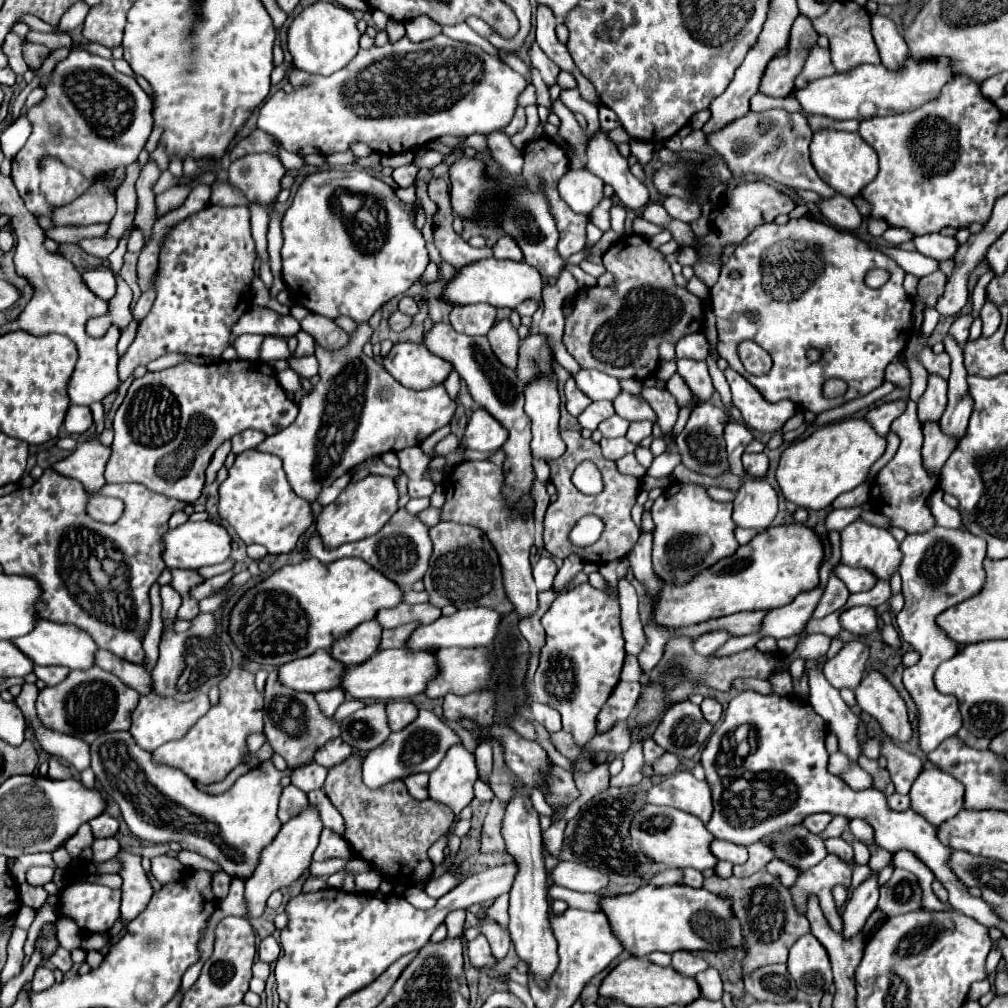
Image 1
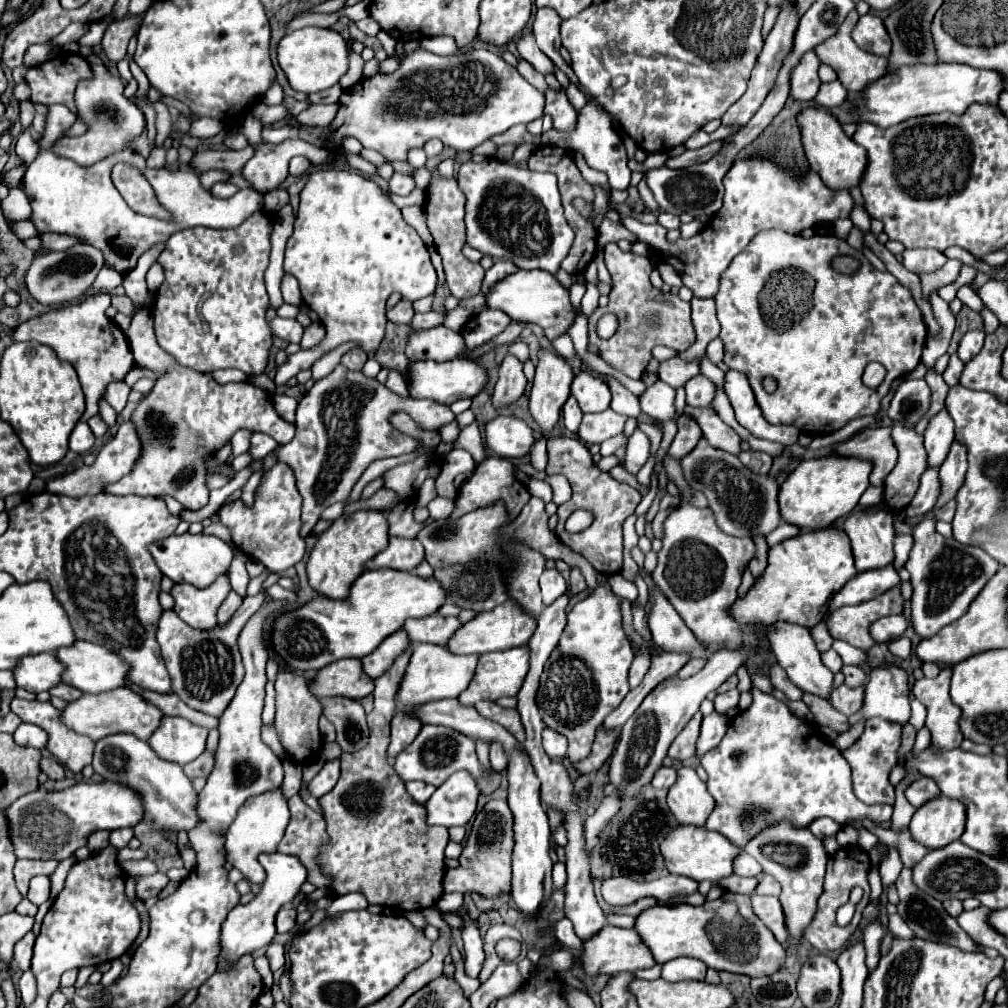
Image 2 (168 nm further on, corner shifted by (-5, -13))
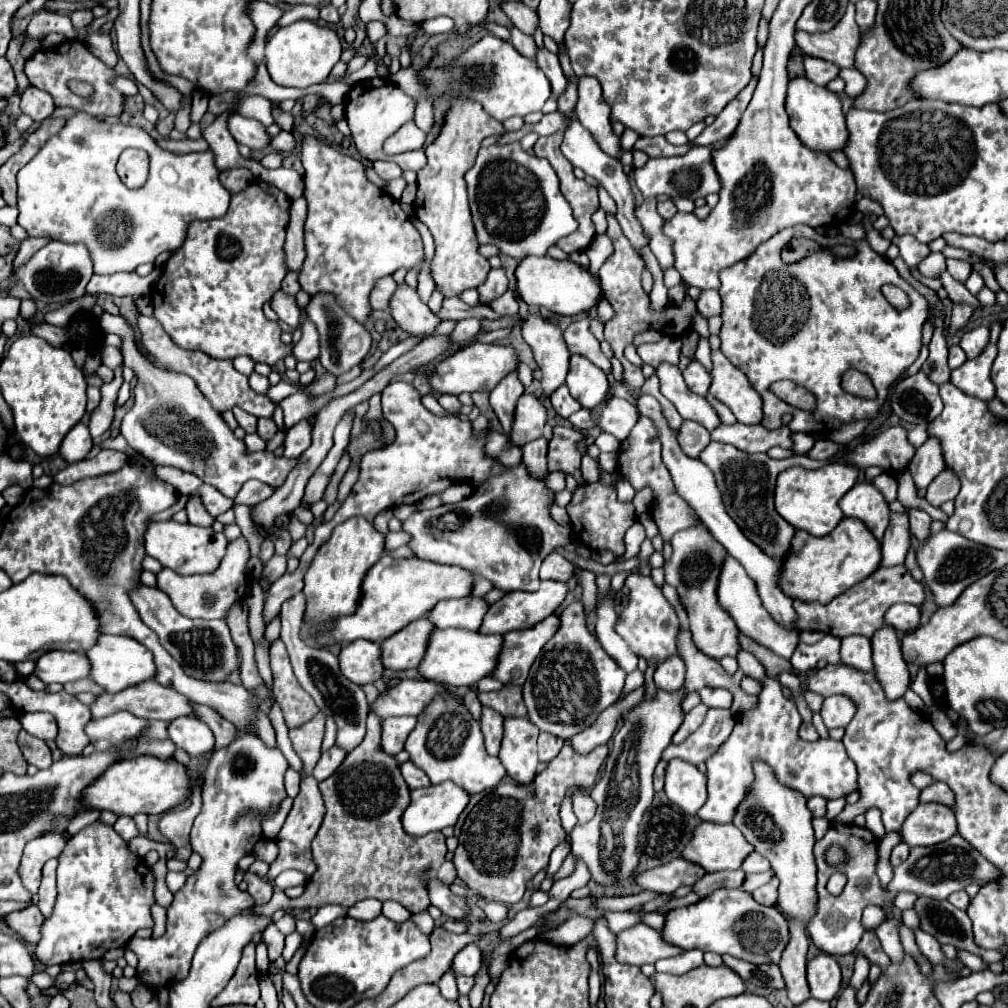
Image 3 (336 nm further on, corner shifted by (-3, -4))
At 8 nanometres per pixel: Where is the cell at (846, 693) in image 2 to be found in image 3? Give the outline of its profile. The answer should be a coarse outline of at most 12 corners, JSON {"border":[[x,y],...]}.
{"border":[[846,695],[824,699],[826,727],[846,727],[856,703]]}

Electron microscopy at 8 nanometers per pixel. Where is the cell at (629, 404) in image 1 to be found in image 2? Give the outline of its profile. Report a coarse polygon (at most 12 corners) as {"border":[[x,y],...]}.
{"border":[[608,376],[612,410],[636,418],[638,398],[616,378]]}

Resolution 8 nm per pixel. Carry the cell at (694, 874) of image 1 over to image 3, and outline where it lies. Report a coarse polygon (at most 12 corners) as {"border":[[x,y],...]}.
{"border":[[674,859],[632,881],[642,891],[672,893],[694,885],[706,871]]}

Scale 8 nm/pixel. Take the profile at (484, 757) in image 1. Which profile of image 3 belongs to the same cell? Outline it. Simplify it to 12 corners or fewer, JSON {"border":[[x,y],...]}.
{"border":[[482,709],[484,745],[498,755],[504,717],[492,709]]}

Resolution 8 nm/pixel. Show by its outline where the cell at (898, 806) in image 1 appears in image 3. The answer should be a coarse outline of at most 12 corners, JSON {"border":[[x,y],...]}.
{"border":[[756,763],[734,825],[778,881],[790,941],[780,959],[794,1005],[818,911],[807,799]]}

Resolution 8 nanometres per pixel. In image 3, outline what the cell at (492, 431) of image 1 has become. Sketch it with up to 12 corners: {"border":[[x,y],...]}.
{"border":[[522,395],[508,437],[514,445],[542,435],[546,409]]}

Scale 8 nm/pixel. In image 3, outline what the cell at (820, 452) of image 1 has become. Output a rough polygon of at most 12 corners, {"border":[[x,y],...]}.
{"border":[[790,467],[776,481],[776,511],[816,537],[844,517],[838,501],[858,467]]}

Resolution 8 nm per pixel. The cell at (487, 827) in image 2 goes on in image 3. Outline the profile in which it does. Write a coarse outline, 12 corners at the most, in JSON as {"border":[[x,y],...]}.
{"border":[[562,751],[466,817],[458,879],[518,903],[566,839],[560,805],[608,755]]}

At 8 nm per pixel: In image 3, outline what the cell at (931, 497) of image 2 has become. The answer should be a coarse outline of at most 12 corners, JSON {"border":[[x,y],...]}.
{"border":[[908,507],[910,529],[922,543],[928,537],[930,517],[918,507]]}

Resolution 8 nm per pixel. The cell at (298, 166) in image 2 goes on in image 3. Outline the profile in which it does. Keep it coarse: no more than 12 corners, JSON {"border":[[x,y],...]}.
{"border":[[288,131],[276,135],[272,149],[292,153],[296,147],[294,135]]}

